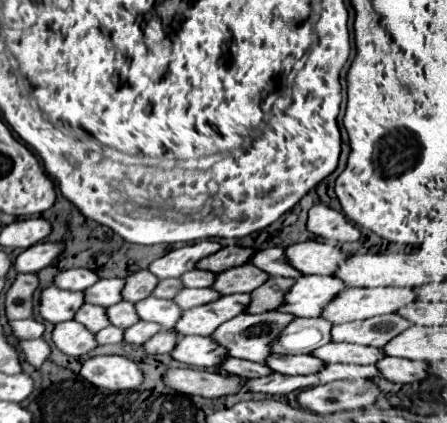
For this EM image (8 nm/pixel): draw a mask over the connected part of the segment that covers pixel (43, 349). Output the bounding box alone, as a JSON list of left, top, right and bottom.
[18,339,52,367]

